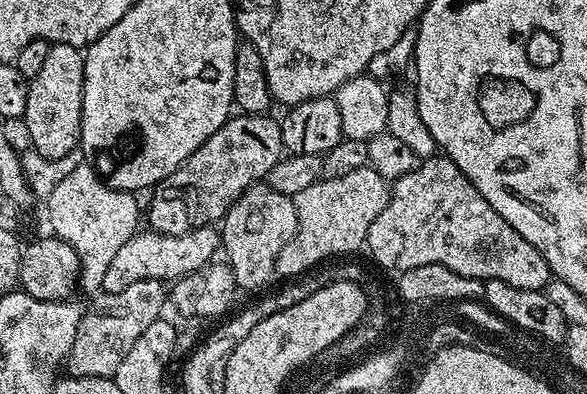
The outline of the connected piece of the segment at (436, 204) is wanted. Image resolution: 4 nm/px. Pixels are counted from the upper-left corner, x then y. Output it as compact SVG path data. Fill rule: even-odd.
M442 153L436 154L432 158L424 158L419 168L411 173L405 173L404 176L390 184L387 204L385 209L381 209L377 221L373 221L373 225L369 225L365 247L366 250L371 250L372 257L381 266L388 267L392 273L417 269L417 265L445 265L445 269L453 269L453 273L461 273L465 277L484 281L496 279L505 281L505 285L513 285L517 289L529 289L530 291L542 291L543 286L553 278L545 257L541 257L541 253L537 253L537 249L533 249L533 245L529 245L529 241L525 241L525 237L521 237L521 233L517 233L517 229L513 229L513 225L509 225L509 221L505 221L505 217L501 217L501 213L497 213L497 209L493 209L493 205L489 205L489 201L485 201L485 197L481 197L481 193L477 193L477 189L469 181L469 177L465 177L465 173L461 173L457 164Z

